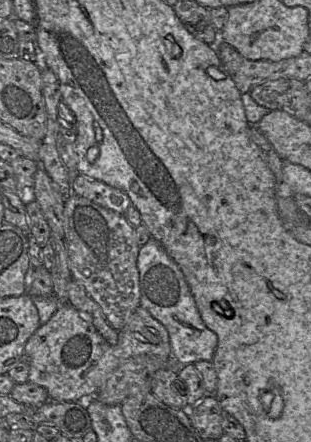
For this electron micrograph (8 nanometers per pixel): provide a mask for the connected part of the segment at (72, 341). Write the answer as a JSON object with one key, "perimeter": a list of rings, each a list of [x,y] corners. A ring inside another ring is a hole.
{"perimeter":[[[60,303],[52,317],[33,333],[24,347],[24,357],[29,364],[28,382],[43,387],[49,401],[57,402],[77,402],[83,396],[96,395],[122,362],[140,355],[172,358],[166,328],[140,305],[118,331],[118,341],[112,345],[76,308],[69,303]]]}

